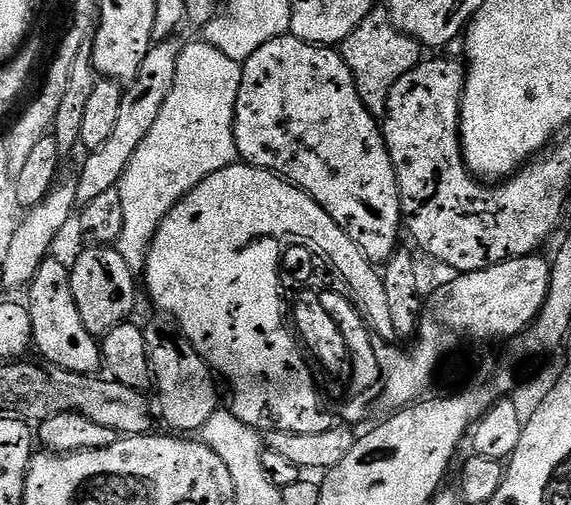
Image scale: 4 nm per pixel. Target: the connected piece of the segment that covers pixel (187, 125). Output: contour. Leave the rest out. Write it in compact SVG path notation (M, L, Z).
M196 39L192 45L184 44L180 48L177 75L173 75L173 87L165 99L165 107L161 107L161 115L157 115L157 123L153 123L141 147L137 147L137 151L129 159L117 186L121 197L124 226L113 245L118 249L121 259L129 263L131 269L146 270L147 252L151 241L155 237L157 227L161 227L165 215L169 215L172 207L185 194L193 191L193 187L201 184L206 177L240 160L235 142L235 108L242 78L242 64L229 59L229 55L217 51L217 47L213 47L205 40Z

